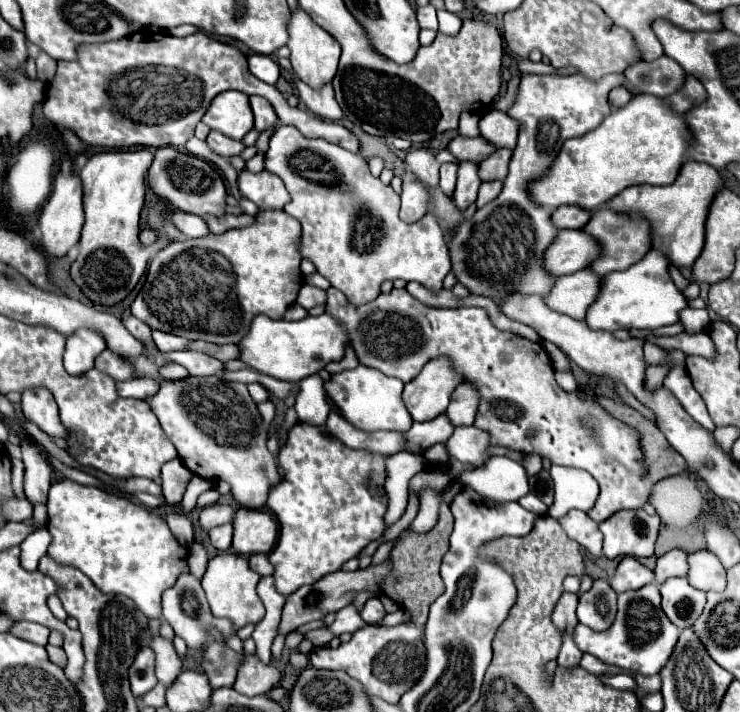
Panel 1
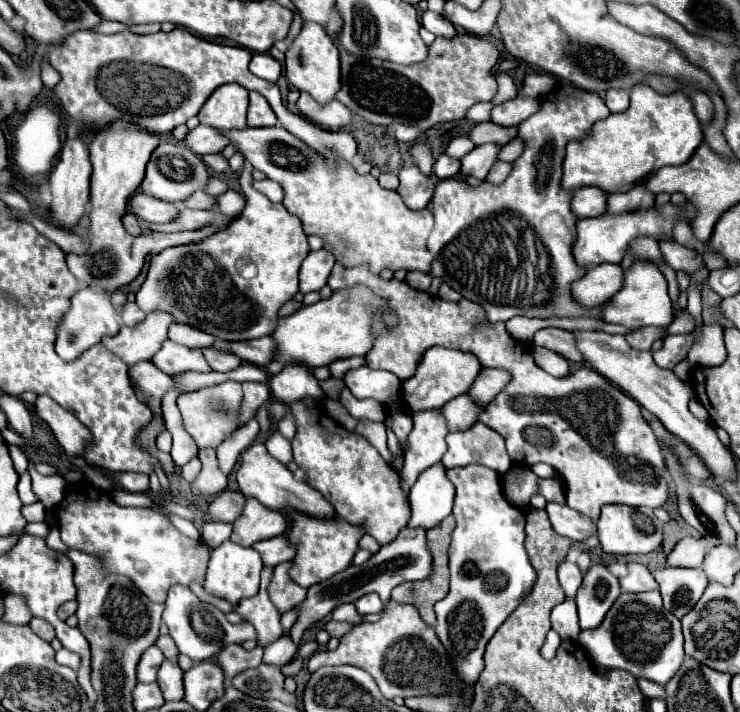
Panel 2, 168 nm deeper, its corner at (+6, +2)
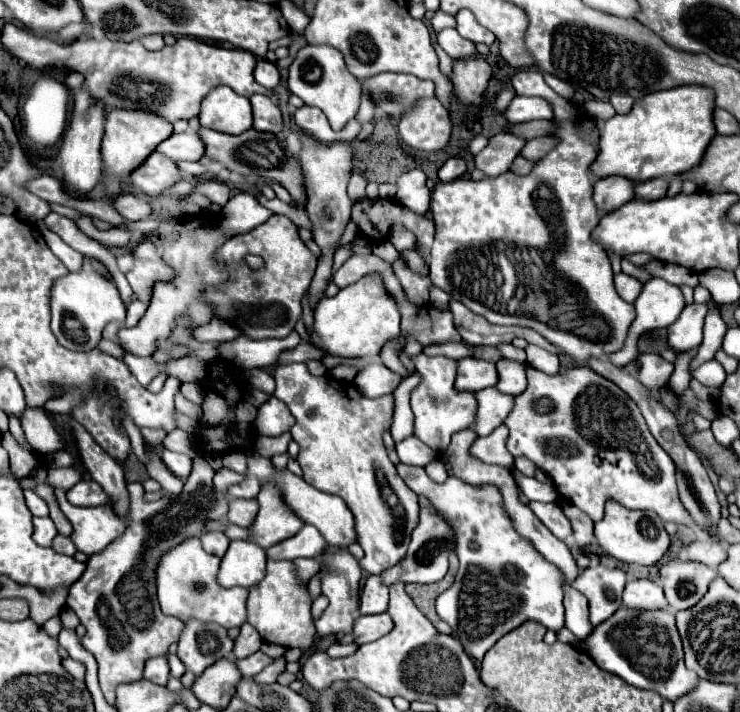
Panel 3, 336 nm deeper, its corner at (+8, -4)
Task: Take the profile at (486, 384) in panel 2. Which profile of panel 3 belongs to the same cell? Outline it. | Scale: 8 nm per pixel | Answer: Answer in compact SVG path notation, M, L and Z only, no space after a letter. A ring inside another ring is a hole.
M499 360L497 362L499 382L495 388L501 390L501 394L511 394L511 396L521 394L521 390L527 388L525 368L527 368L527 364L519 364L513 360Z

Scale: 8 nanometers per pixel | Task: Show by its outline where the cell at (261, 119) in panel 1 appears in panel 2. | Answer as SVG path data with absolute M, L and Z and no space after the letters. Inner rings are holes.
M249 92L249 114L247 114L247 126L275 126L277 116L271 110L269 102L259 92Z

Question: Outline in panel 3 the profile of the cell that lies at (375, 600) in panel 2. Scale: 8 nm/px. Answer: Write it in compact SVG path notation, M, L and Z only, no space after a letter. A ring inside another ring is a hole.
M369 576L361 590L361 614L381 614L387 610L389 588L377 576Z

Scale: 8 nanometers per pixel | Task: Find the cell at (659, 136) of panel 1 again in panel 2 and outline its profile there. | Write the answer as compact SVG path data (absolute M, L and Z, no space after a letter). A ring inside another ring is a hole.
M639 84L631 88L631 106L625 112L611 114L609 118L595 122L587 140L567 144L567 156L563 162L563 188L577 190L581 186L597 186L609 194L623 190L627 192L629 188L633 188L635 182L645 180L663 166L685 164L701 142L703 142L703 126L693 112L691 98L683 90L671 94L659 94L651 86Z

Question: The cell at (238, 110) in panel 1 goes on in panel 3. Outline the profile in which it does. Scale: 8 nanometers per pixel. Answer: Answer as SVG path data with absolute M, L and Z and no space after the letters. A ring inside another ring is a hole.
M227 86L213 88L199 114L201 126L230 135L239 135L251 128L251 104L245 96L239 96Z

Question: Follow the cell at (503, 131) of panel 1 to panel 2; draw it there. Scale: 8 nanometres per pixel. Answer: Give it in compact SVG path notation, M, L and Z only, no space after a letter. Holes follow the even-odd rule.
M517 96L493 108L491 122L499 126L519 126L525 118L535 114L541 108L541 98L531 96Z

